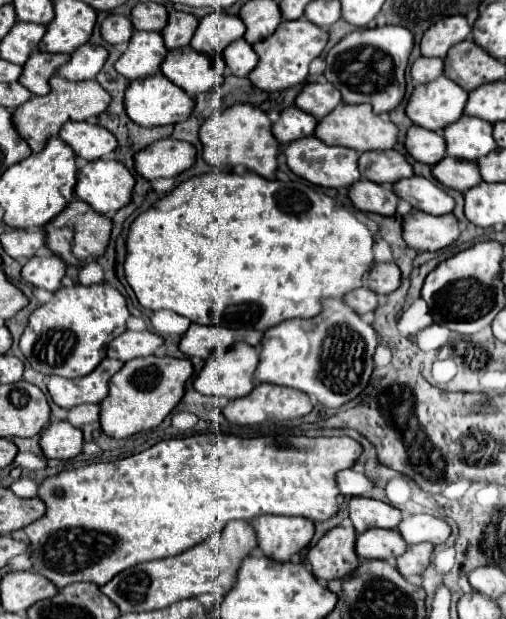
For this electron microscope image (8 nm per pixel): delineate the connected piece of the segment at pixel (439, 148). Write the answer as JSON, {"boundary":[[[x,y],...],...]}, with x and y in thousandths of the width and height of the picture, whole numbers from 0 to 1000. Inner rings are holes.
{"boundary":[[[812,204],[800,220],[800,242],[820,258],[856,268],[872,255],[879,255],[879,226],[875,226],[875,220],[852,213],[852,210]]]}

